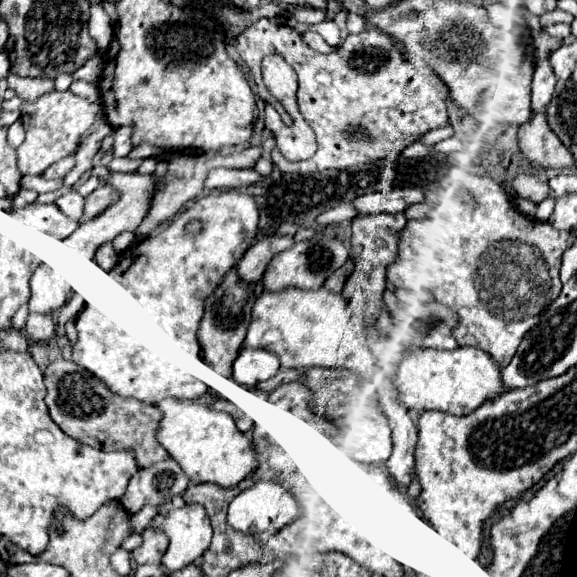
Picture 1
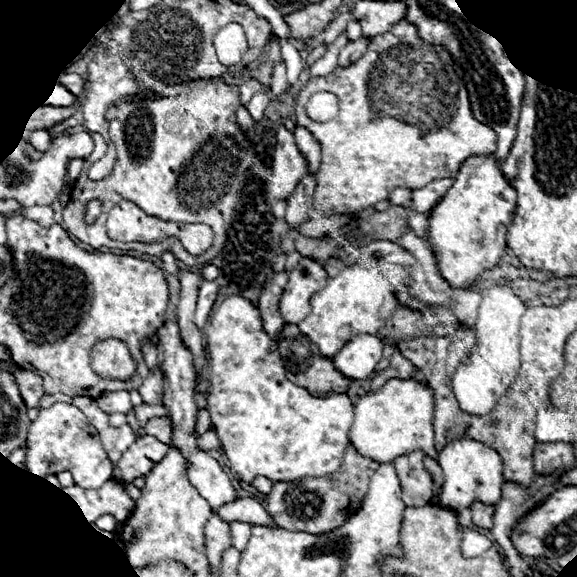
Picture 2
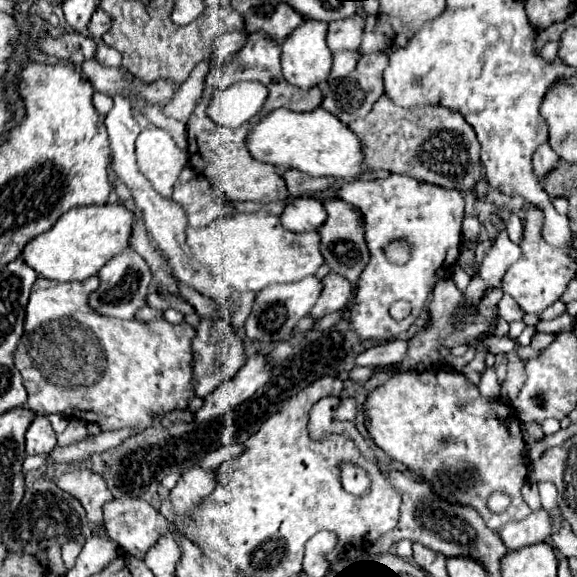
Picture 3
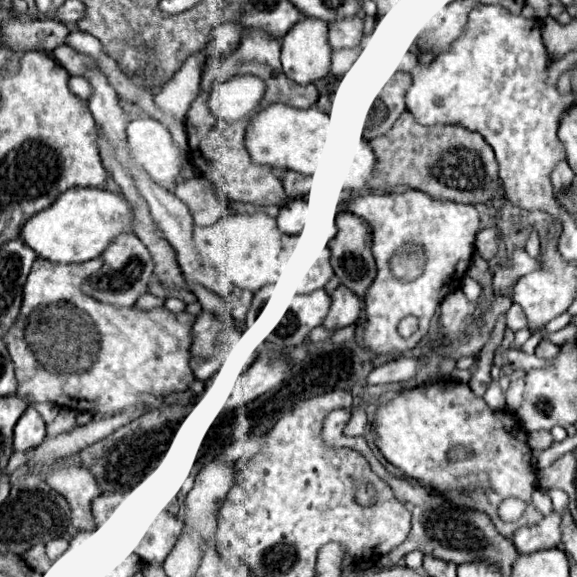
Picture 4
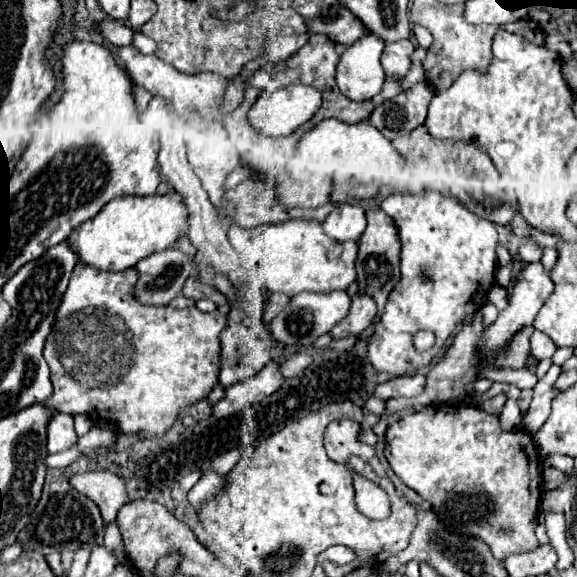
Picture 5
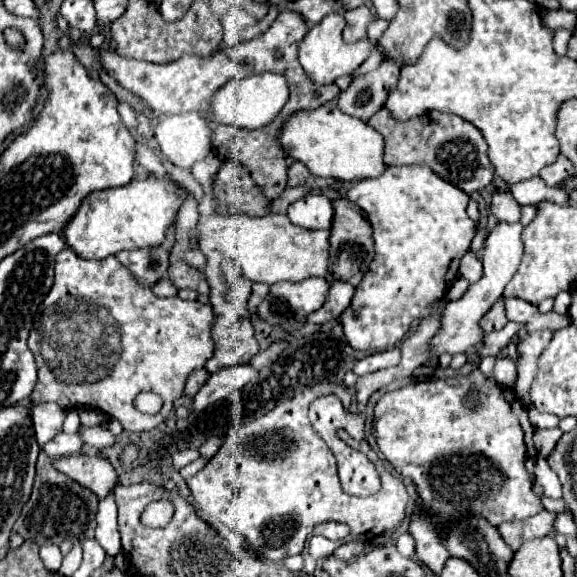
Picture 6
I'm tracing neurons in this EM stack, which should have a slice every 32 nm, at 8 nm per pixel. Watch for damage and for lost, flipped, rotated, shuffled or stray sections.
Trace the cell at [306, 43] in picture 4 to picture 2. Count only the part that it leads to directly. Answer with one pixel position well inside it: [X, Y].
[472, 472]

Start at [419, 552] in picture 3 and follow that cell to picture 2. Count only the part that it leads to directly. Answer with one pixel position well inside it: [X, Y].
[64, 300]

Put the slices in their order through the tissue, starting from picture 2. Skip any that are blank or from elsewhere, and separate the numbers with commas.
2, 6, 1, 5, 3, 4

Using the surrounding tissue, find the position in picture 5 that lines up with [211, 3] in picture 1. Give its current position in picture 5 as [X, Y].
[451, 551]

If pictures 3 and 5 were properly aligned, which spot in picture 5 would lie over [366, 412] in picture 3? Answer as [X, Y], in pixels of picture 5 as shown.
[384, 440]

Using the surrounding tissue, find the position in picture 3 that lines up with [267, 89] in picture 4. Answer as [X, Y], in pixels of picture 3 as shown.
[267, 95]

